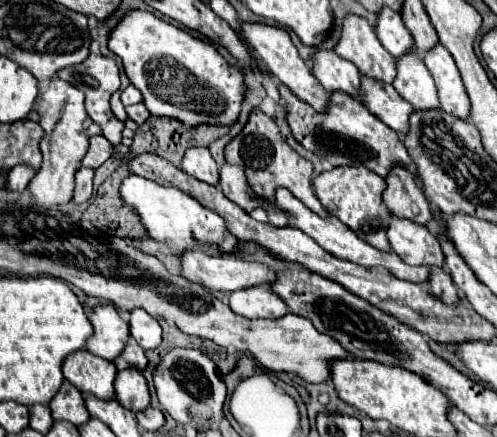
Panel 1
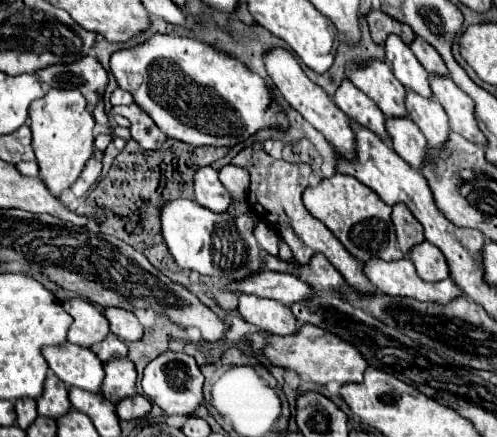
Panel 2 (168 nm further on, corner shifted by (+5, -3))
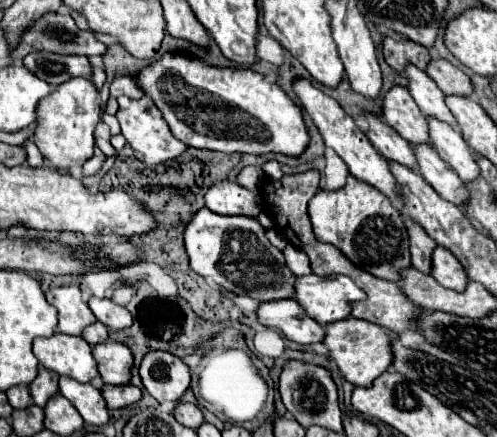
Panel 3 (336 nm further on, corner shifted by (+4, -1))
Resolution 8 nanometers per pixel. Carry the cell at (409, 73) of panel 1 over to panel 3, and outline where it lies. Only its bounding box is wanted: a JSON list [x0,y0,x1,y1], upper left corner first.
[428,118,478,182]

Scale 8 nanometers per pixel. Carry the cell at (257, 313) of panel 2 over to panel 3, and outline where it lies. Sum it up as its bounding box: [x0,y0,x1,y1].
[258,300,326,346]

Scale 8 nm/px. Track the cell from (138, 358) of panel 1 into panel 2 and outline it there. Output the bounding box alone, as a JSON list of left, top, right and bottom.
[91,334,129,362]

